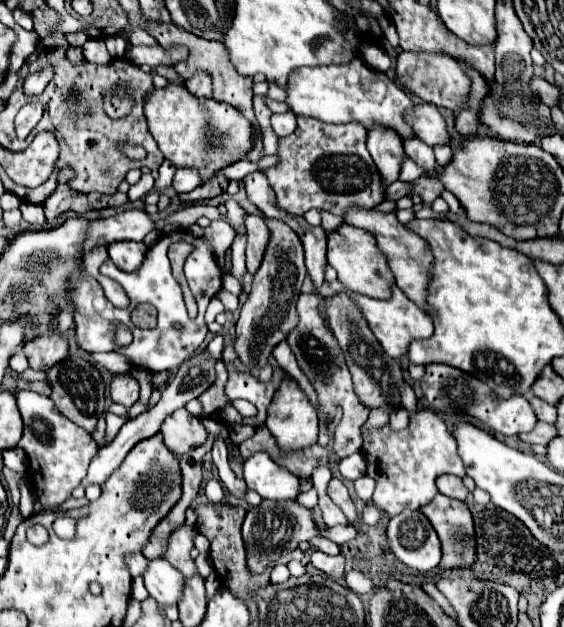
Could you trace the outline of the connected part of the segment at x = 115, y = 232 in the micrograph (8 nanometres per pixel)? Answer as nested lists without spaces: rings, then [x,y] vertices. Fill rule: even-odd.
[[[125,210],[111,218],[93,220],[87,226],[87,240],[83,242],[83,256],[99,248],[101,242],[105,246],[121,240],[143,240],[153,230],[153,220],[145,210]]]

